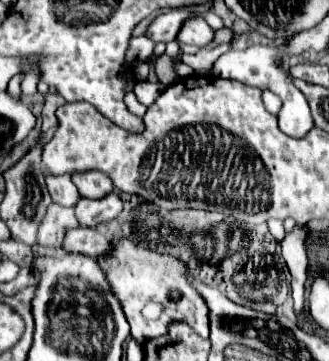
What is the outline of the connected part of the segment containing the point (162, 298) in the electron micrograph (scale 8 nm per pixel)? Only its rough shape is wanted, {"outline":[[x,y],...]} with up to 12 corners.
{"outline":[[122,240],[98,258],[134,338],[208,308],[184,262]]}

